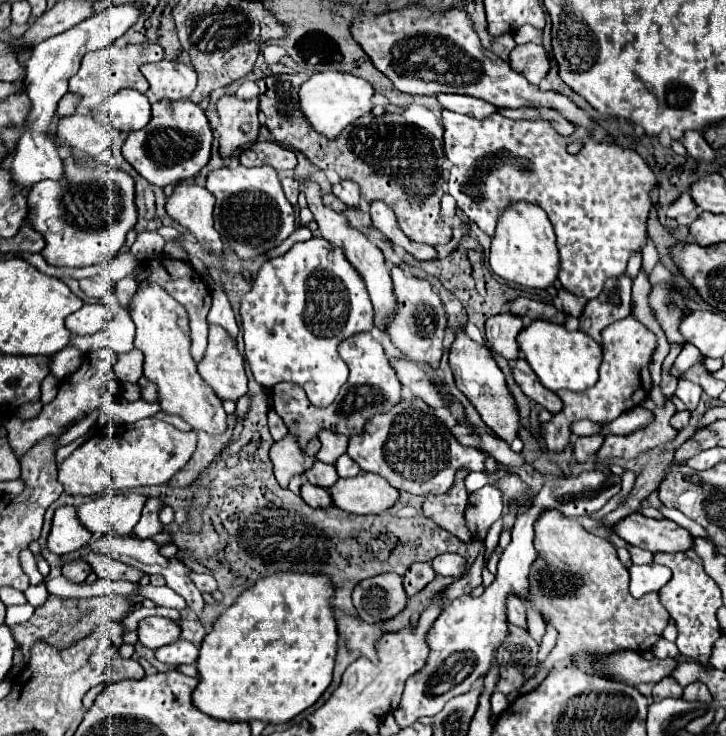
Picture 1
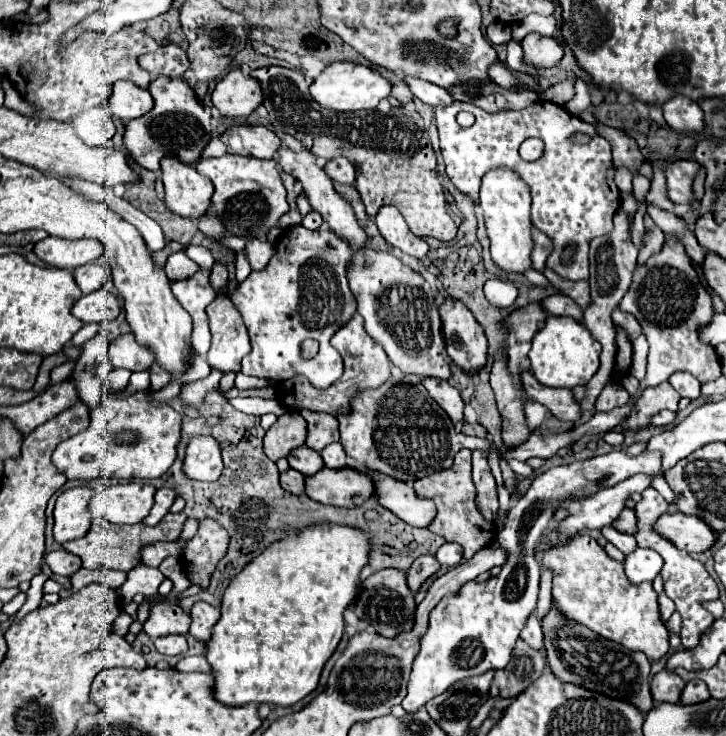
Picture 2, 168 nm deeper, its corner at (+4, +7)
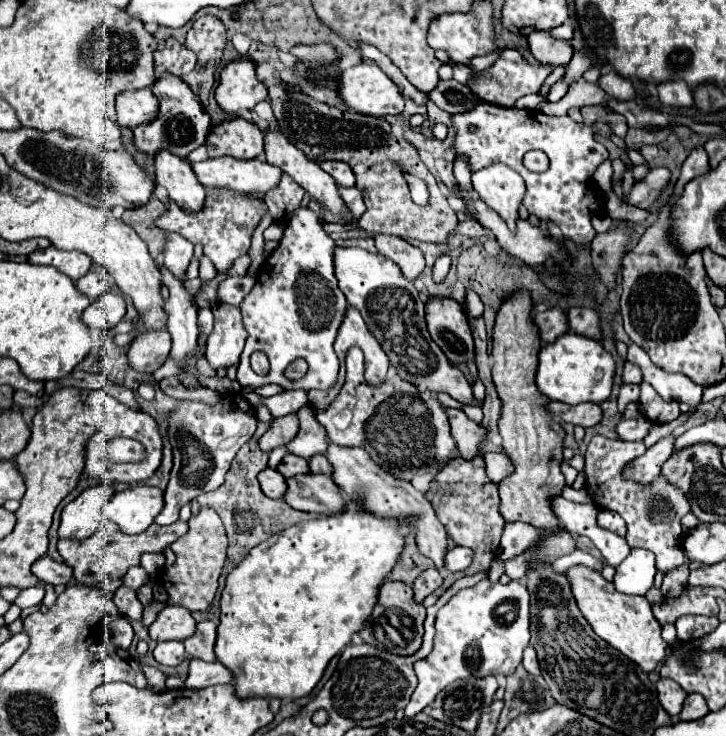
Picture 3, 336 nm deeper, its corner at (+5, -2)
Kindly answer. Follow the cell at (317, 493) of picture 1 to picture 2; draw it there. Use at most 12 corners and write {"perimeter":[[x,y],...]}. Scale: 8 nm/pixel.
{"perimeter":[[292,468],[280,472],[280,484],[292,494],[304,492],[304,476]]}

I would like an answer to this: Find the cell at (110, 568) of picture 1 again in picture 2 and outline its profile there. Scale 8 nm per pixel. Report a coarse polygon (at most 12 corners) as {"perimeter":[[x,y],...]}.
{"perimeter":[[184,512],[156,526],[94,518],[64,550],[88,570],[132,570],[140,548],[178,540]]}

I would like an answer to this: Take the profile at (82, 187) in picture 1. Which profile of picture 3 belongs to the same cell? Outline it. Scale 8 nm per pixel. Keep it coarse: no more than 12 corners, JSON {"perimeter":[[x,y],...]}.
{"perimeter":[[55,247],[33,251],[29,261],[51,265],[77,281],[91,267],[91,257]]}

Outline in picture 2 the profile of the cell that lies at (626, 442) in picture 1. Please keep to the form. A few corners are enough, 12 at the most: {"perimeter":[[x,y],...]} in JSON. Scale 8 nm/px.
{"perimeter":[[668,384],[648,388],[622,422],[648,426],[662,408],[678,408],[680,394]]}

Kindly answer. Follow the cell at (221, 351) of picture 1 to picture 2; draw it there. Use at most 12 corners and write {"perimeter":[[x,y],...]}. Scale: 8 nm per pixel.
{"perimeter":[[230,296],[206,312],[212,330],[208,364],[240,372],[250,340]]}

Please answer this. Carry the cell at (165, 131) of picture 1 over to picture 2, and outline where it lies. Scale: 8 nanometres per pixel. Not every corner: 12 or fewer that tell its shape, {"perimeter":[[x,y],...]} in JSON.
{"perimeter":[[184,78],[148,86],[154,108],[126,124],[124,146],[148,170],[162,156],[200,160],[210,108]]}

